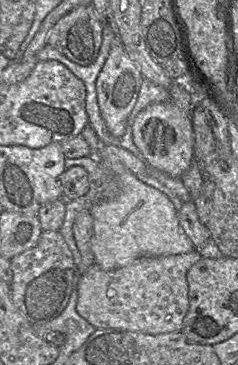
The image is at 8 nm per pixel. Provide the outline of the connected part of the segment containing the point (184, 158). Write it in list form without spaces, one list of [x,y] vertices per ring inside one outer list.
[[[175,82],[168,92],[168,102],[150,104],[136,116],[132,137],[141,158],[149,167],[172,178],[181,178],[193,160],[192,98],[182,82]]]

